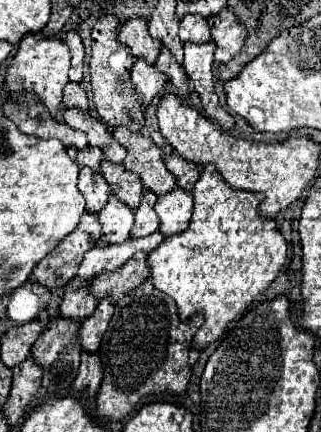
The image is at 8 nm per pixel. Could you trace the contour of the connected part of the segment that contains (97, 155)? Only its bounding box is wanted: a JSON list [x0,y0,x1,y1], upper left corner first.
[71,145,103,171]

